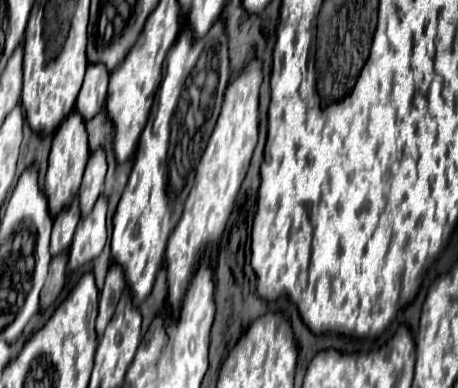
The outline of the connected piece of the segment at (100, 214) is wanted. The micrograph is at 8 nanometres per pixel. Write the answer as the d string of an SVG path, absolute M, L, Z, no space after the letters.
M104 194L98 196L98 202L94 204L94 210L78 222L78 230L74 234L74 246L70 246L68 256L68 270L76 270L78 266L90 262L96 258L104 244L106 244L106 210L108 210L108 200Z

